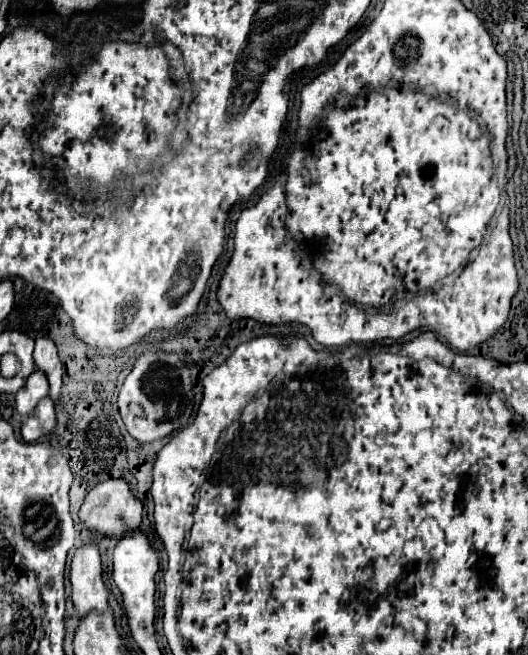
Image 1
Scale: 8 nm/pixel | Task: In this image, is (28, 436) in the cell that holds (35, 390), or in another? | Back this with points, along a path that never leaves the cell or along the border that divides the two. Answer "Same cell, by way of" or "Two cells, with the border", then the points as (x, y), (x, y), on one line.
Two cells, with the border (23, 420), (26, 420), (28, 415), (36, 409), (38, 403), (48, 396)

